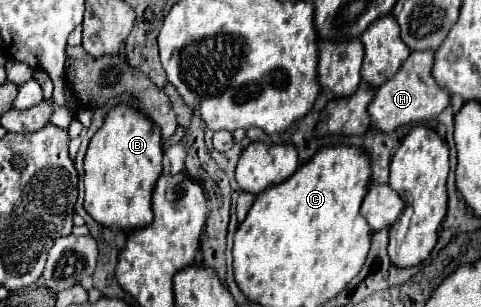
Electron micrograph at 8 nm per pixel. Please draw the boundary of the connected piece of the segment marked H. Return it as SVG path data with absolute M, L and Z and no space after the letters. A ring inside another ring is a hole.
M412 51L410 57L404 61L402 69L394 79L386 81L374 95L374 99L368 105L368 113L372 119L372 127L382 133L392 133L394 129L410 123L422 123L436 119L450 103L450 95L446 89L434 85L434 79L430 77L430 65L434 61L434 53L430 51Z

